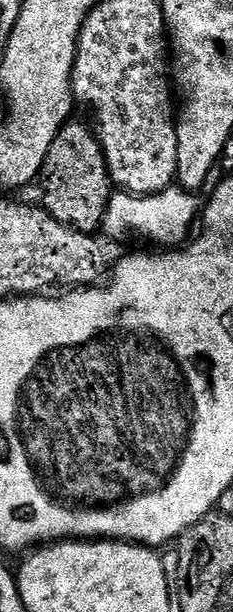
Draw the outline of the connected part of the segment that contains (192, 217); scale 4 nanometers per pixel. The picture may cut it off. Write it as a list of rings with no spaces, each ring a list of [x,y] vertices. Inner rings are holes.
[[[177,185],[166,187],[155,195],[134,195],[131,191],[115,190],[106,206],[101,234],[110,239],[122,239],[130,234],[143,235],[146,239],[163,243],[163,248],[177,249],[187,242],[192,228],[199,222],[204,203],[198,198],[197,194]]]

